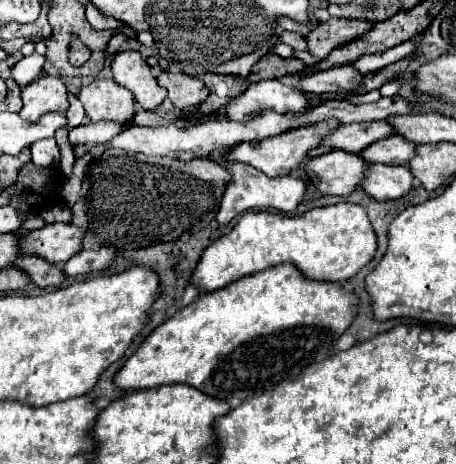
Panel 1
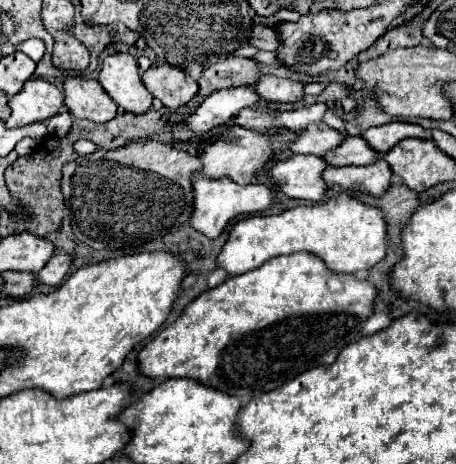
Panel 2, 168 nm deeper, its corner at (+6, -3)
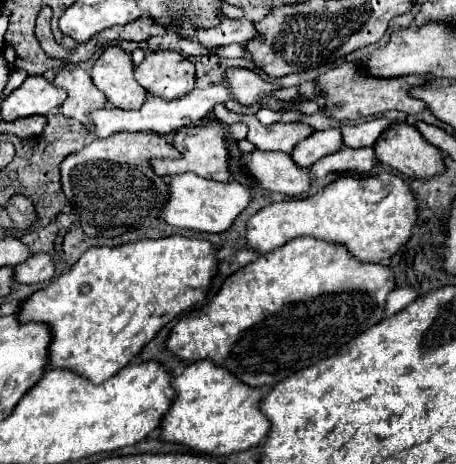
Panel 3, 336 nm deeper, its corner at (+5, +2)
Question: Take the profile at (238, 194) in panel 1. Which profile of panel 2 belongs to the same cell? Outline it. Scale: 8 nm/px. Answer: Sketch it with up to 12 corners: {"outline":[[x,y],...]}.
{"outline":[[194,179],[192,227],[210,239],[242,213],[272,207],[262,183]]}

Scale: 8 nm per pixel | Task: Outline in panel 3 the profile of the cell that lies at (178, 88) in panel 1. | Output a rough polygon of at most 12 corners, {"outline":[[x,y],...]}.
{"outline":[[173,50],[135,66],[135,80],[163,100],[195,86],[195,66]]}

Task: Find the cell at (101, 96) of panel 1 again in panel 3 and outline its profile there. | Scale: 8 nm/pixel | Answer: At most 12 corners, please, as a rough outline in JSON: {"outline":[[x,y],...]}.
{"outline":[[63,68],[55,86],[67,90],[65,118],[85,122],[87,112],[105,106],[81,68]]}

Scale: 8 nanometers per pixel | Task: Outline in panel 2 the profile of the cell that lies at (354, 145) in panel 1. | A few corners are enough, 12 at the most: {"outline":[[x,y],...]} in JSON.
{"outline":[[310,125],[298,135],[292,153],[324,155],[346,139],[346,133]]}

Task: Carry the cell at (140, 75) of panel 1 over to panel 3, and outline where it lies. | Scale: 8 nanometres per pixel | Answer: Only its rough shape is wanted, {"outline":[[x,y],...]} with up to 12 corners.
{"outline":[[109,46],[91,70],[115,108],[137,110],[147,92],[133,80],[133,60]]}

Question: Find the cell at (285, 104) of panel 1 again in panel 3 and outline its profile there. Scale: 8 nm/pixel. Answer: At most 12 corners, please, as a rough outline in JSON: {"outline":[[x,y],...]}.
{"outline":[[219,86],[193,88],[141,110],[93,110],[89,136],[155,132],[197,124],[229,100]]}

